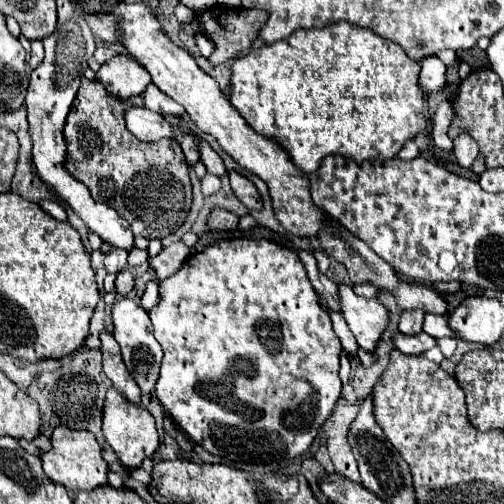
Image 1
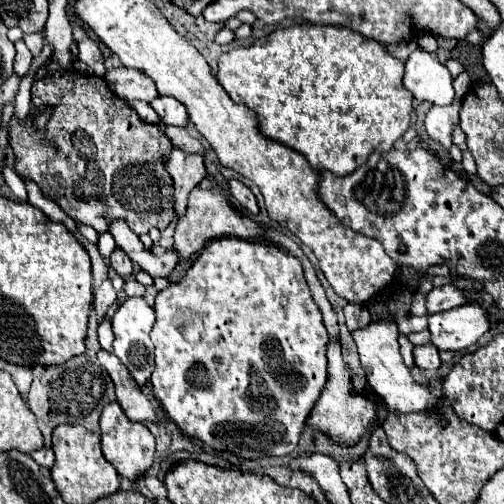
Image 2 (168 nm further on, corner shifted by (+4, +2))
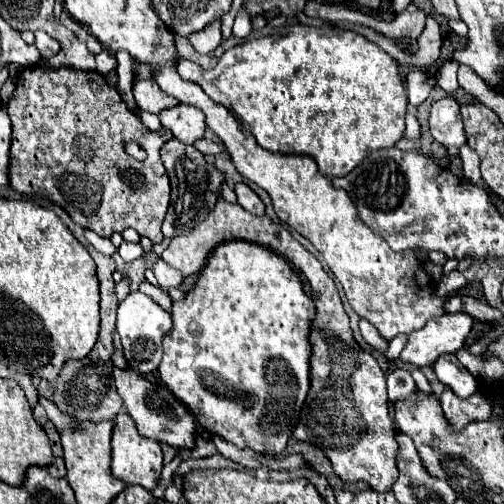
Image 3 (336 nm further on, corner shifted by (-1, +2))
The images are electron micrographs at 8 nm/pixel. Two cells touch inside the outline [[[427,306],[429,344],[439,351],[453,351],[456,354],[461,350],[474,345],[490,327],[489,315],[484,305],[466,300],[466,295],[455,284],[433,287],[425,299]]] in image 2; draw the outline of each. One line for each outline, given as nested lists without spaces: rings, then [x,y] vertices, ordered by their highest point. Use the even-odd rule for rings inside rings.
[[[455,284],[433,287],[425,299],[428,314],[451,311],[467,304],[466,295]]]
[[[473,302],[427,315],[429,344],[439,351],[461,350],[474,345],[490,327],[489,315],[484,305]]]

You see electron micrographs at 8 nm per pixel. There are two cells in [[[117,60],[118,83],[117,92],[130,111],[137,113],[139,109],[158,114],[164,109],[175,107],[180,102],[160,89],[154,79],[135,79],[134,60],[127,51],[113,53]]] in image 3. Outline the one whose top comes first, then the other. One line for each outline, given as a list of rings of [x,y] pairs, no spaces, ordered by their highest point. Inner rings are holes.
[[[121,50],[113,54],[118,66],[116,70],[118,75],[117,92],[121,95],[121,99],[126,103],[130,111],[137,113],[140,107],[137,106],[132,92],[132,86],[135,82],[135,73],[133,72],[134,60],[132,60],[131,55],[127,51]]]
[[[135,79],[132,86],[135,102],[143,111],[158,114],[180,102],[160,89],[154,79]]]

